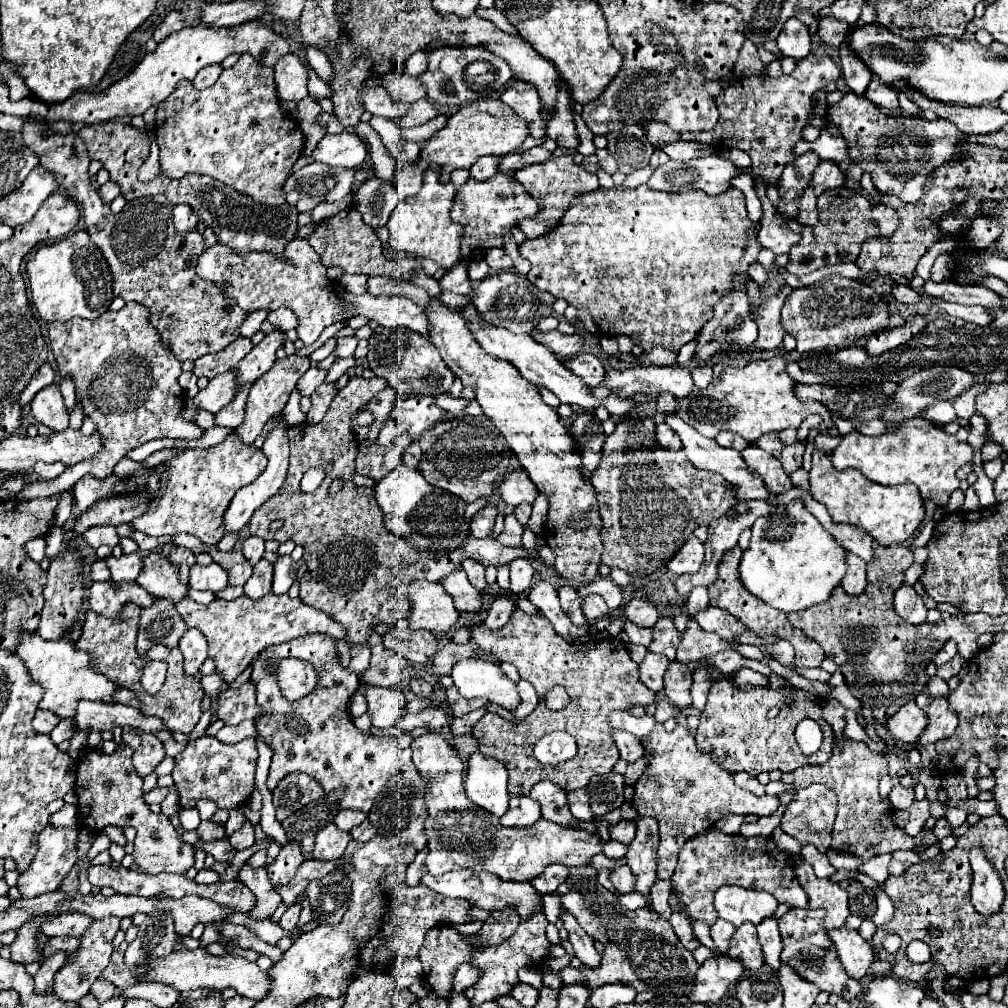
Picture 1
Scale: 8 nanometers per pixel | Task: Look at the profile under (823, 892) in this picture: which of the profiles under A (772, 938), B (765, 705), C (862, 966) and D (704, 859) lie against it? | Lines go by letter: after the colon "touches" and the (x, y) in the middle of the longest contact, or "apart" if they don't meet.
A: apart
B: apart
C: touches (836, 927)
D: touches (800, 882)

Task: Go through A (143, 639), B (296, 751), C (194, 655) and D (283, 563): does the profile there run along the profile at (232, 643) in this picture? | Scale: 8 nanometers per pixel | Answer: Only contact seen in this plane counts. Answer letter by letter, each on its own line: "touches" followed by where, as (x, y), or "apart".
A: touches (179, 614)
B: touches (293, 639)
C: touches (204, 637)
D: touches (278, 594)

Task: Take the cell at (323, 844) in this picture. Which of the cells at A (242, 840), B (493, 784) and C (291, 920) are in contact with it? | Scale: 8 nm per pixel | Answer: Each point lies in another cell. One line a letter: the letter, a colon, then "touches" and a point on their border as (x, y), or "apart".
A: apart
B: apart
C: apart

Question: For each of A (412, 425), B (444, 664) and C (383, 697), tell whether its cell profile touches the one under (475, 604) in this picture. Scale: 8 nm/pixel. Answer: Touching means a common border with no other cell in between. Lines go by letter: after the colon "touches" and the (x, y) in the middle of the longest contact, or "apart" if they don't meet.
A: apart
B: apart
C: apart

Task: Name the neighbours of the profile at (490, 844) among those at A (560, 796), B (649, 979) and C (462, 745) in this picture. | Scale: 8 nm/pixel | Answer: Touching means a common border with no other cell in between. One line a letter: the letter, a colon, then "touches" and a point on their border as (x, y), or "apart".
A: touches (554, 821)
B: touches (577, 866)
C: touches (456, 751)

